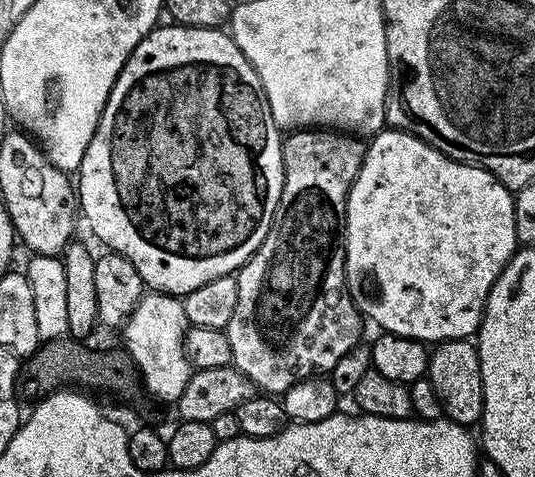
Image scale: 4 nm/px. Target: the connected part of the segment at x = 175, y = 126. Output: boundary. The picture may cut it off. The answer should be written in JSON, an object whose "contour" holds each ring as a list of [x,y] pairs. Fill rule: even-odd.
{"contour":[[[155,26],[153,31],[149,31],[138,42],[112,85],[112,93],[104,105],[96,133],[84,153],[84,161],[76,172],[76,199],[80,204],[81,214],[82,211],[86,214],[95,237],[100,242],[107,243],[111,252],[132,261],[132,265],[136,265],[136,273],[140,273],[147,288],[178,297],[192,289],[200,289],[200,285],[221,275],[234,275],[238,268],[250,260],[252,253],[256,253],[256,249],[264,241],[272,225],[276,205],[280,201],[280,189],[284,185],[284,135],[272,121],[270,106],[256,69],[225,30],[217,27],[162,26]]]}

